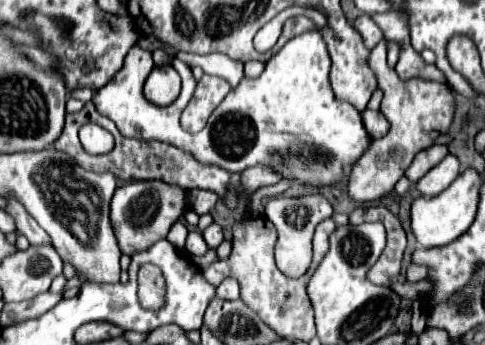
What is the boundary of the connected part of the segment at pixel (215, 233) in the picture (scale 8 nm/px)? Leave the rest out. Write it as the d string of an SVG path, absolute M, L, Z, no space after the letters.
M211 223L211 225L203 231L203 237L205 237L205 241L207 241L209 247L219 247L221 241L223 241L223 231L221 231L221 227L219 227L217 223Z

